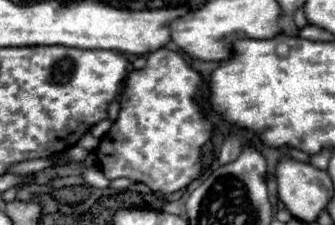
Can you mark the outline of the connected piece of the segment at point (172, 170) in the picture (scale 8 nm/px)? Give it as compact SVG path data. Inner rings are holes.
M160 48L148 56L148 64L142 70L134 70L126 78L126 90L120 94L120 114L112 124L108 134L100 140L96 148L96 158L100 170L106 178L130 178L134 182L144 182L154 192L172 194L186 188L202 172L200 152L202 146L212 138L212 126L206 112L202 110L196 94L202 84L202 74L188 66L188 62L172 50Z

